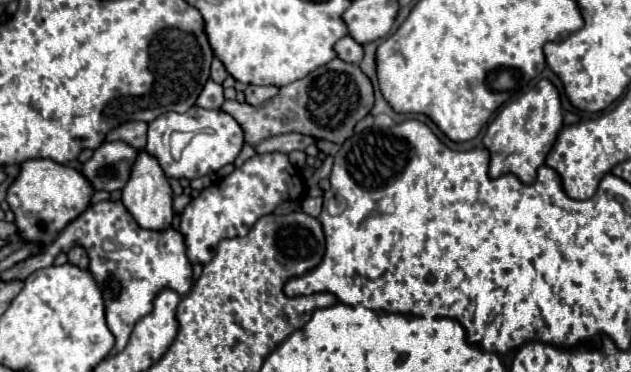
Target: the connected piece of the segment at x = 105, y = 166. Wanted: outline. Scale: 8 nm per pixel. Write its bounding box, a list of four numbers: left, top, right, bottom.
[82,141,136,191]

